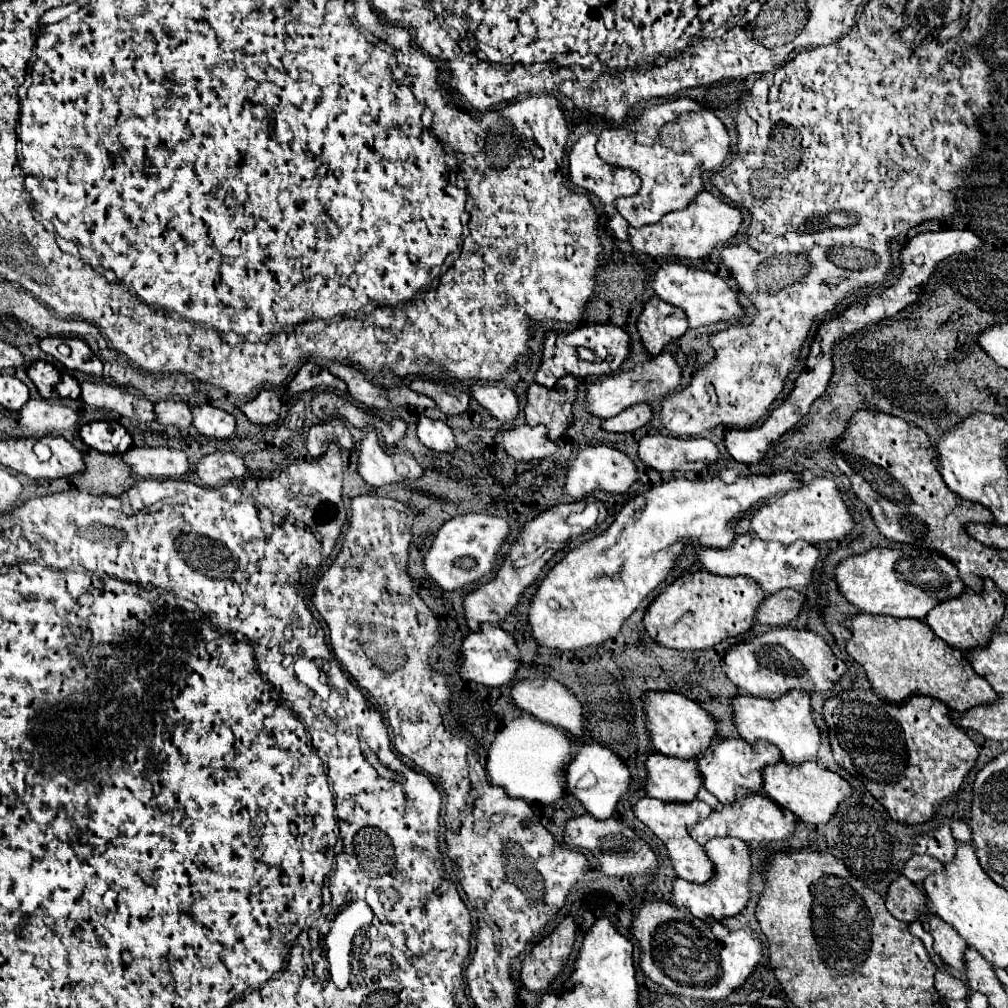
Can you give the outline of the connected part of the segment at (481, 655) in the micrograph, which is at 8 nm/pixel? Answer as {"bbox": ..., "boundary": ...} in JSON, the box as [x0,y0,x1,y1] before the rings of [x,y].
{"bbox":[456,623,520,687],"boundary":[[[484,623],[484,625],[480,625],[480,631],[468,633],[462,639],[456,667],[458,667],[460,677],[466,681],[482,683],[486,687],[500,687],[500,685],[510,683],[514,679],[514,675],[520,667],[520,651],[516,649],[512,635],[502,631],[498,625]]]}

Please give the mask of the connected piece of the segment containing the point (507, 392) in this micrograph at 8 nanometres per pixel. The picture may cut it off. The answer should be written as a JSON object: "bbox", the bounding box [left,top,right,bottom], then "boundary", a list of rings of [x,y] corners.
{"bbox":[470,383,518,425],"boundary":[[[474,383],[470,387],[470,397],[474,397],[490,415],[506,425],[512,425],[518,415],[518,399],[514,391],[504,385]]]}

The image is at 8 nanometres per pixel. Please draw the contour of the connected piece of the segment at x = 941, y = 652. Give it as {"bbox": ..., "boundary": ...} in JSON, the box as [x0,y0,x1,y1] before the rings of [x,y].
{"bbox":[846,613,996,713],"boundary":[[[856,613],[846,619],[846,627],[850,629],[846,653],[862,665],[872,691],[888,703],[902,703],[918,693],[936,697],[958,713],[964,713],[980,703],[996,701],[994,689],[984,677],[976,675],[962,651],[948,647],[948,643],[938,639],[938,635],[918,619]]]}

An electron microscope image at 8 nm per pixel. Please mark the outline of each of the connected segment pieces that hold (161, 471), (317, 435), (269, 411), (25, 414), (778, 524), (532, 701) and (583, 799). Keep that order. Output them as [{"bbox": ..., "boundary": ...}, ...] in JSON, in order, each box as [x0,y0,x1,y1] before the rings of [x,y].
[{"bbox":[122,445,192,479],"boundary":[[[132,445],[128,453],[122,453],[124,463],[132,467],[134,473],[142,477],[154,477],[154,479],[182,479],[186,477],[192,467],[186,459],[186,453],[182,449],[174,447],[136,447]]]},{"bbox":[304,423,334,457],"boundary":[[[320,423],[320,425],[312,425],[308,429],[304,445],[312,457],[320,457],[326,451],[330,441],[334,441],[334,429],[328,423]]]},{"bbox":[240,387,280,425],"boundary":[[[280,387],[276,389],[262,389],[252,401],[240,405],[242,413],[258,425],[272,425],[278,421],[280,413]]]},{"bbox":[20,399,76,435],"boundary":[[[30,399],[20,409],[20,423],[38,435],[60,435],[76,427],[76,413],[66,405],[52,405],[46,399]]]},{"bbox":[750,477,854,545],"boundary":[[[814,477],[812,481],[804,483],[796,491],[788,491],[772,499],[770,503],[762,505],[760,509],[756,509],[750,517],[750,527],[756,533],[756,537],[764,541],[778,541],[778,543],[790,545],[798,539],[808,543],[844,539],[852,531],[854,521],[834,481],[828,477]]]},{"bbox":[510,679,584,735],"boundary":[[[522,679],[518,683],[514,683],[510,687],[510,701],[534,715],[536,719],[544,721],[544,723],[552,723],[556,727],[562,727],[574,735],[580,735],[582,729],[584,729],[584,709],[580,705],[580,701],[558,681],[552,681],[552,679]]]},{"bbox":[564,745,630,819],"boundary":[[[580,745],[574,759],[564,769],[566,788],[586,807],[586,811],[596,819],[608,819],[614,813],[618,799],[628,791],[630,771],[622,759],[602,745]]]}]

